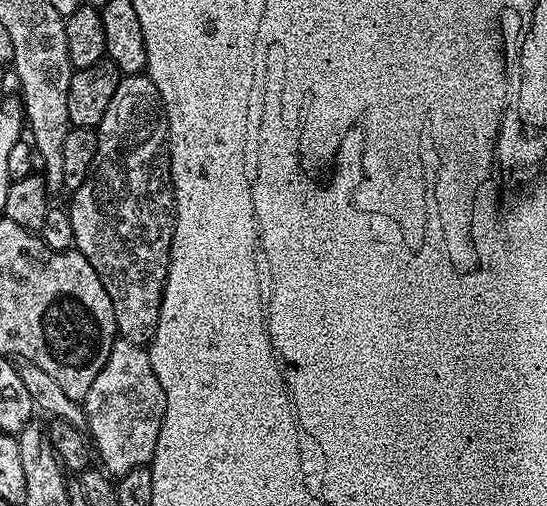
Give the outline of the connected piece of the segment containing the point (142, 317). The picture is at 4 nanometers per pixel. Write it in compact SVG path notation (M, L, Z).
M125 75L115 87L115 95L111 95L111 103L107 103L107 111L103 111L103 119L97 124L97 150L93 156L93 165L89 174L83 179L83 183L72 190L73 202L67 205L67 212L71 223L71 231L74 232L73 244L78 251L95 267L95 275L103 283L107 295L111 295L111 307L115 311L115 323L120 340L130 341L142 347L148 346L149 341L155 335L155 327L159 323L159 311L163 291L171 277L169 267L169 252L173 242L173 222L175 220L175 206L173 203L173 179L169 176L169 124L165 118L165 104L161 102L159 91L155 83L148 75Z

